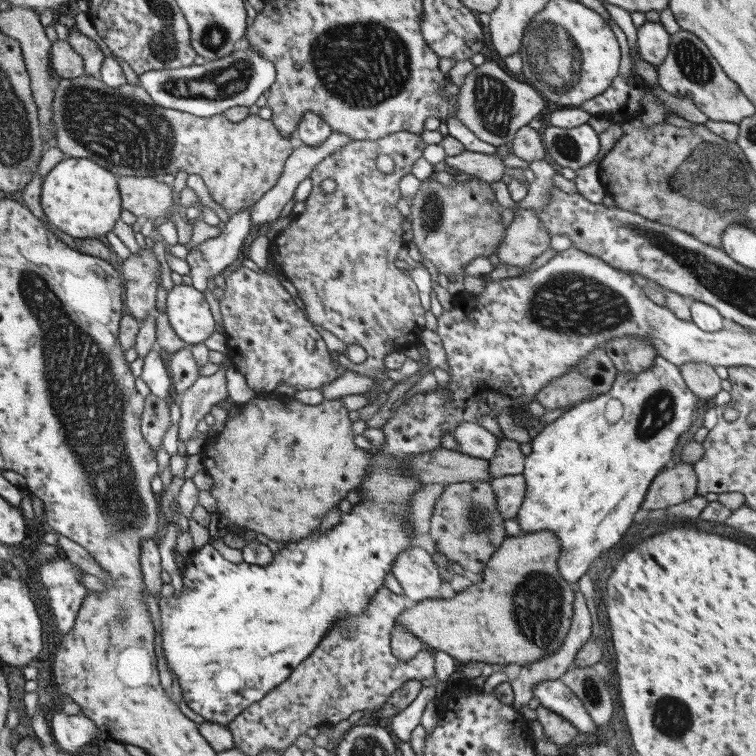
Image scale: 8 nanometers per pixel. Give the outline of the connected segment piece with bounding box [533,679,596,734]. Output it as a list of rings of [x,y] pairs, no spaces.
[[[562,679],[539,682],[534,687],[533,696],[538,697],[540,704],[548,708],[548,710],[569,720],[580,732],[584,732],[584,734],[592,734],[592,732],[596,730],[596,724],[591,719],[586,708],[584,708],[582,701],[574,694],[574,692],[572,692],[571,688],[568,688],[568,686],[563,683]]]

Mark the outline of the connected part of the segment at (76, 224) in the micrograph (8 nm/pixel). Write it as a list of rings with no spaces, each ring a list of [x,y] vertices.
[[[67,157],[43,179],[41,205],[56,228],[74,238],[97,238],[108,234],[120,220],[123,210],[118,176],[96,162]]]

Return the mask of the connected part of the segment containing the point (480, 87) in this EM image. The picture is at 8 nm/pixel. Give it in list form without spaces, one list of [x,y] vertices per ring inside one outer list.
[[[485,62],[470,72],[460,85],[460,94],[454,98],[458,103],[457,113],[453,113],[474,134],[494,147],[510,145],[516,131],[528,125],[544,108],[543,96],[531,85],[512,79],[495,62]]]

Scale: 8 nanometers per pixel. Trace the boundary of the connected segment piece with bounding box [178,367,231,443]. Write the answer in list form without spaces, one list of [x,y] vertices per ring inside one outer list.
[[[224,367],[219,368],[212,376],[199,375],[195,383],[178,398],[181,408],[179,439],[185,443],[196,432],[198,422],[211,412],[212,407],[225,401],[231,399]]]

